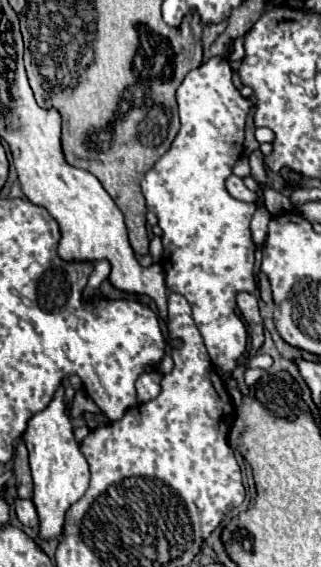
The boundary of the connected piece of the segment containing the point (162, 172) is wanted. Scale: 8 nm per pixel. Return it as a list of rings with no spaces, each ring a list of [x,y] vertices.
[[[209,57],[197,69],[189,71],[177,89],[177,105],[181,129],[171,145],[171,149],[155,163],[155,167],[143,177],[141,189],[147,201],[147,209],[153,211],[163,229],[163,264],[166,285],[171,292],[183,295],[192,307],[193,320],[199,329],[204,344],[215,367],[223,373],[223,381],[229,383],[233,371],[237,369],[239,357],[247,347],[247,327],[237,315],[235,297],[239,291],[255,291],[253,263],[255,263],[255,243],[251,239],[251,217],[255,213],[255,203],[243,203],[233,199],[225,189],[225,179],[233,173],[233,165],[243,153],[245,119],[253,105],[253,97],[247,99],[233,85],[233,73],[227,57]]]

